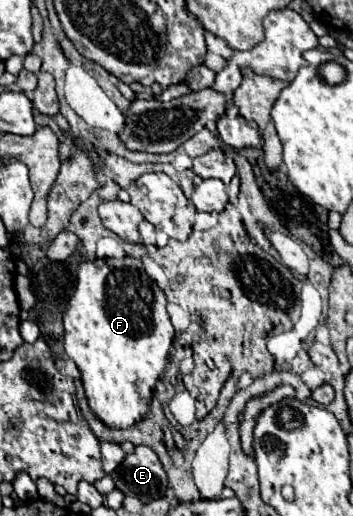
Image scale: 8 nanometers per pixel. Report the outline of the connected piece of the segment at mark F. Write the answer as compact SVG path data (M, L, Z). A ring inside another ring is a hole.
M107 258L83 262L79 266L77 288L63 314L65 352L81 372L89 408L107 428L131 428L139 420L145 420L149 414L153 388L165 370L175 336L165 304L167 300L163 290L159 290L159 286L145 274L143 264L135 258Z

